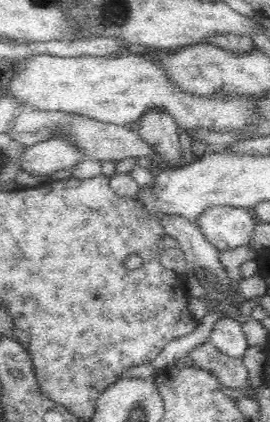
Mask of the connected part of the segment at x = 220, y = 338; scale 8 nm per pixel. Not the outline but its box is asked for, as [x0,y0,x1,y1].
[208,315,248,359]

